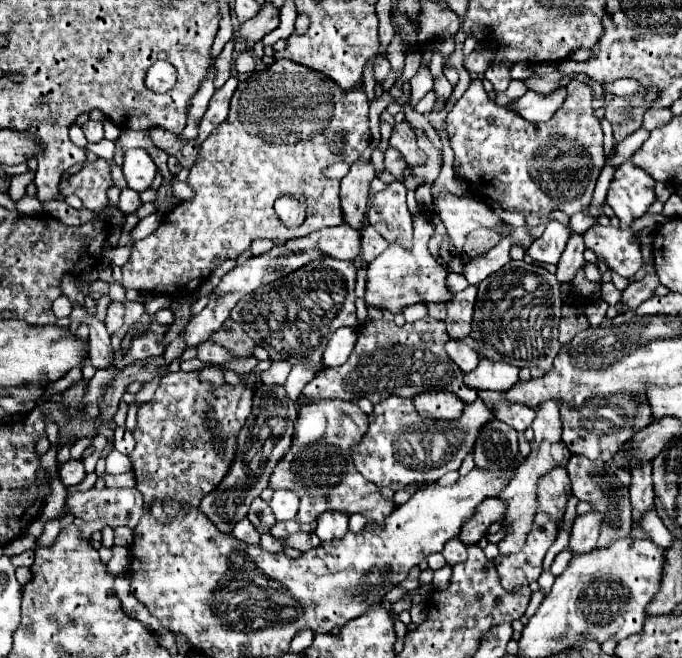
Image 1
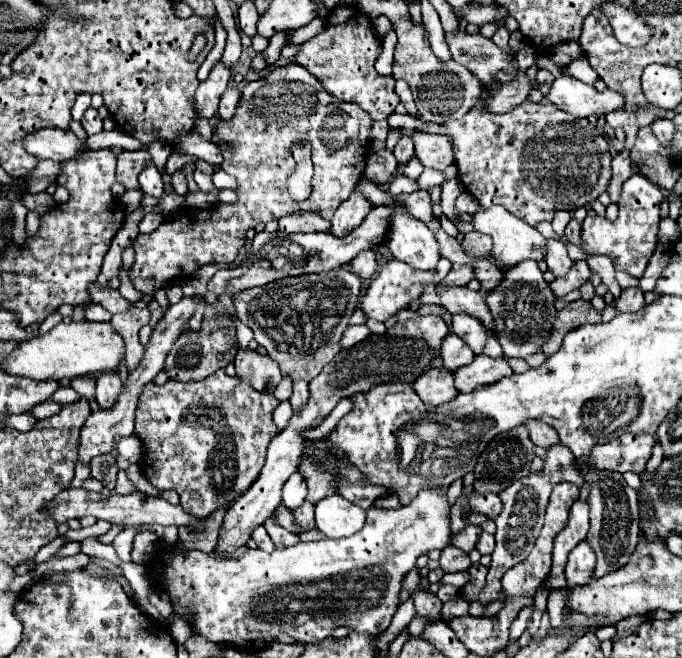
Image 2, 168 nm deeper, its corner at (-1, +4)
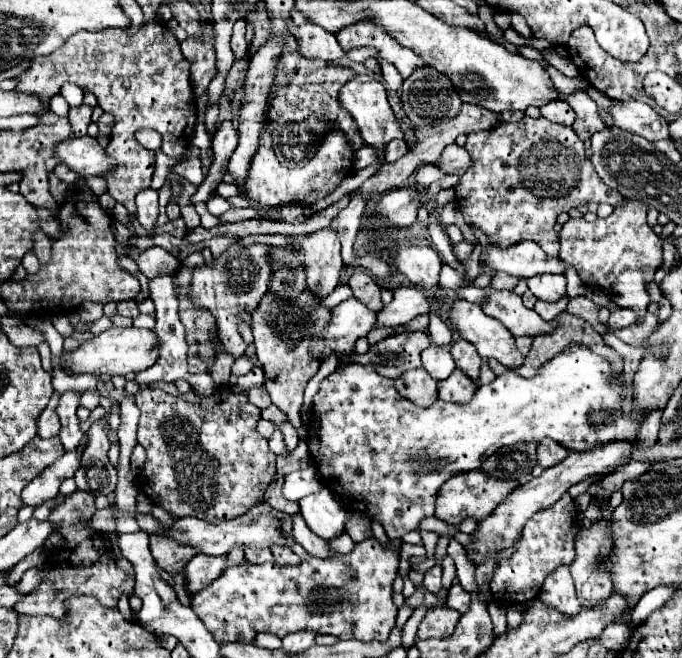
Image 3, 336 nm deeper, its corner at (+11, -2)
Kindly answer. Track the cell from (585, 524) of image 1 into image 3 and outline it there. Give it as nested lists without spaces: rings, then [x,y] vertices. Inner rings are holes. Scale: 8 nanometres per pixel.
[[[560,565],[546,577],[540,591],[540,599],[544,599],[550,607],[556,607],[558,611],[576,615],[576,611],[580,609],[580,603],[576,597],[574,579],[568,565]]]

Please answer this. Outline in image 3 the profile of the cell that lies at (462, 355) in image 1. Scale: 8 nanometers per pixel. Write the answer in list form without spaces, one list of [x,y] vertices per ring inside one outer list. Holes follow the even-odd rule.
[[[432,343],[428,349],[422,351],[422,367],[430,373],[432,379],[442,381],[456,369],[456,363],[446,347],[438,347]]]

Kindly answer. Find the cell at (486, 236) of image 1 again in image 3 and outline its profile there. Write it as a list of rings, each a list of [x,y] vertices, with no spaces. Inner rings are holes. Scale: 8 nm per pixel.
[[[460,241],[460,243],[456,243],[454,245],[454,255],[456,255],[456,259],[458,261],[466,261],[470,255],[472,255],[472,251],[474,251],[474,245],[472,243],[468,243],[468,241]]]

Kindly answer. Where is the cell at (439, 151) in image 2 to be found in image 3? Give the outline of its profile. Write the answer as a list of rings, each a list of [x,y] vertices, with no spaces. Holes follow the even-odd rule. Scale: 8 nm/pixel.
[[[452,143],[442,151],[440,159],[434,165],[446,175],[462,175],[470,163],[468,163],[468,153],[464,153],[464,147]]]

